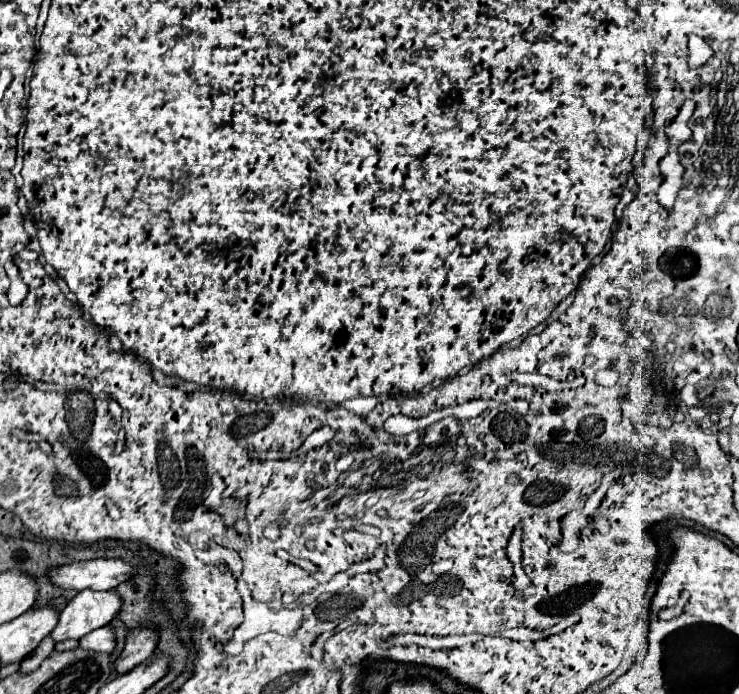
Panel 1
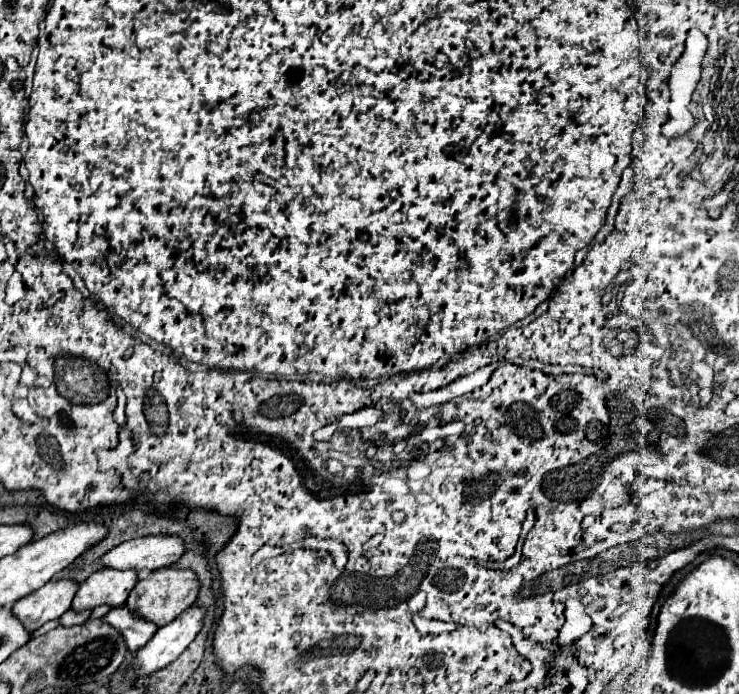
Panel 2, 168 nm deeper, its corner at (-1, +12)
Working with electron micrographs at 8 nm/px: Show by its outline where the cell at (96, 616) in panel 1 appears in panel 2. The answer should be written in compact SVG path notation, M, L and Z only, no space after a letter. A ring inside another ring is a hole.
M103 568L91 574L73 600L73 610L93 610L101 604L121 606L137 584L137 570Z

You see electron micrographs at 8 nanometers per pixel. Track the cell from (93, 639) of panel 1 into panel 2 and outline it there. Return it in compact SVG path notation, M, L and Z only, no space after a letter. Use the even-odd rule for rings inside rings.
M113 608L105 616L105 622L109 622L113 628L121 632L131 652L137 652L137 648L143 648L153 638L153 632L157 630L157 626L151 624L151 620L137 616L137 612L135 614L129 612L129 608Z

